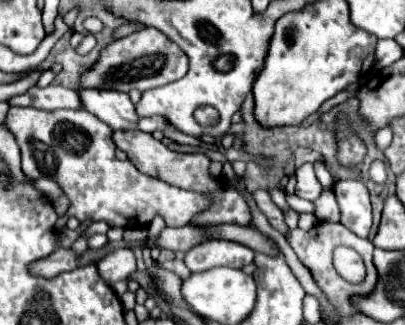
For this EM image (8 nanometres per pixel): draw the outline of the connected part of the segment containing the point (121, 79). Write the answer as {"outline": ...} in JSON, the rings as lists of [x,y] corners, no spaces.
{"outline":[[[141,28],[125,38],[107,44],[101,50],[99,58],[85,72],[81,72],[79,84],[81,88],[119,90],[119,92],[129,92],[137,88],[139,92],[145,92],[149,88],[179,80],[183,74],[187,74],[185,52],[167,36],[159,34],[155,28]]]}

